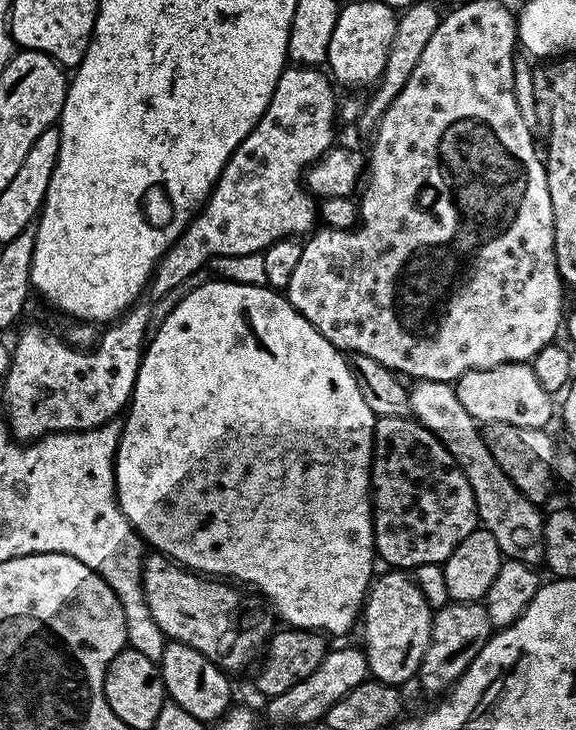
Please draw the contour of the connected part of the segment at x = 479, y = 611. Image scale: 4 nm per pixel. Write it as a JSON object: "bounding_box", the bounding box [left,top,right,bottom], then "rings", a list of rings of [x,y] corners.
{"bounding_box":[418,600,494,693],"rings":[[[453,600],[445,608],[435,609],[432,618],[432,633],[426,646],[426,654],[420,663],[418,681],[428,692],[447,693],[448,689],[462,678],[462,674],[474,662],[478,650],[488,641],[494,629],[483,603],[471,600]]]}

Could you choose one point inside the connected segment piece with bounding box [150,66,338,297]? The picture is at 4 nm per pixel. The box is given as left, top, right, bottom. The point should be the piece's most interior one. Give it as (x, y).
(259, 199)

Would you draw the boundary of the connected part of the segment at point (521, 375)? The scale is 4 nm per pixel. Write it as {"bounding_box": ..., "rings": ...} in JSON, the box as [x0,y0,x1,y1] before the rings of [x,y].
{"bounding_box":[454,363,553,428],"rings":[[[531,363],[499,364],[493,368],[475,368],[462,374],[454,382],[458,402],[481,425],[509,424],[523,428],[549,427],[552,420],[553,397],[538,386]]]}

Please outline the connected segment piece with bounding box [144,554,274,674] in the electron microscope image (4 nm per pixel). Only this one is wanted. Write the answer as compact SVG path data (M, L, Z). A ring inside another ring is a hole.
M148 554L144 558L144 597L152 611L154 622L164 631L169 641L186 646L194 646L206 658L210 658L218 667L235 674L239 668L244 668L252 659L261 655L273 631L274 616L267 607L260 608L261 601L247 600L239 587L216 578L197 574L171 560L163 554Z

